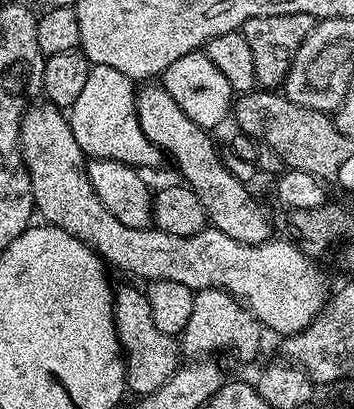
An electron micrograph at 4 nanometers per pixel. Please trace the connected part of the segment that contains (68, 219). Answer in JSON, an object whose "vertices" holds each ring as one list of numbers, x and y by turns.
{"vertices":[[37,103,21,119,21,161,29,175,33,207,44,223,67,230,67,234,82,240,110,269,118,268,144,282,166,280,194,290,220,288,229,292,248,308,258,324,278,332,281,338,304,330,324,309,327,292,325,296,325,280,320,270,288,239,240,244,212,226,190,236,167,234,156,226,123,226,99,202,99,194,95,194,85,173,87,157,75,142,66,113,54,104]]}

